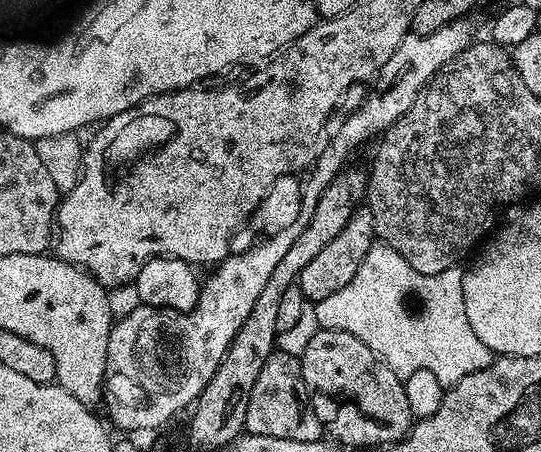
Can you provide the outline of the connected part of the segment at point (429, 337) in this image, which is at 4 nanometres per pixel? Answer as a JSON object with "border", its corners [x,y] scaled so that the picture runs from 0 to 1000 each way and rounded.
{"border":[[[691,542],[678,560],[671,586],[664,586],[664,604],[656,604],[656,613],[649,613],[649,622],[634,631],[627,648],[597,657],[597,666],[582,673],[582,686],[588,726],[664,746],[671,763],[684,768],[732,830],[743,834],[791,825],[810,850],[835,852],[893,816],[915,792],[913,779],[904,777],[893,754],[885,754],[874,717],[863,710],[863,692],[856,684],[854,593],[830,591],[810,608],[784,608],[760,595],[760,586],[752,586],[752,577],[745,577],[730,551],[710,542]]]}

